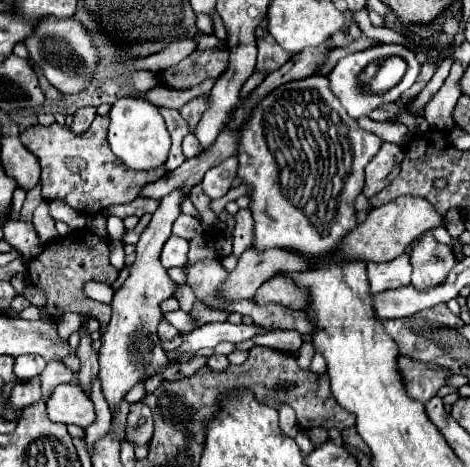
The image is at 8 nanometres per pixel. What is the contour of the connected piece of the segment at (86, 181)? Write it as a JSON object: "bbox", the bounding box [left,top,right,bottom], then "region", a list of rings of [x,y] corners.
{"bbox":[19,114,167,216],"region":[[[97,114],[93,124],[83,134],[73,134],[67,124],[61,126],[57,122],[53,122],[51,126],[33,124],[25,132],[21,132],[19,140],[23,142],[23,146],[29,148],[41,160],[41,168],[45,172],[45,184],[43,184],[45,200],[59,198],[65,204],[69,204],[73,210],[91,216],[111,204],[127,204],[135,200],[143,184],[155,182],[167,174],[163,166],[149,172],[129,170],[111,152],[107,144],[107,126],[109,126],[109,116]]]}

